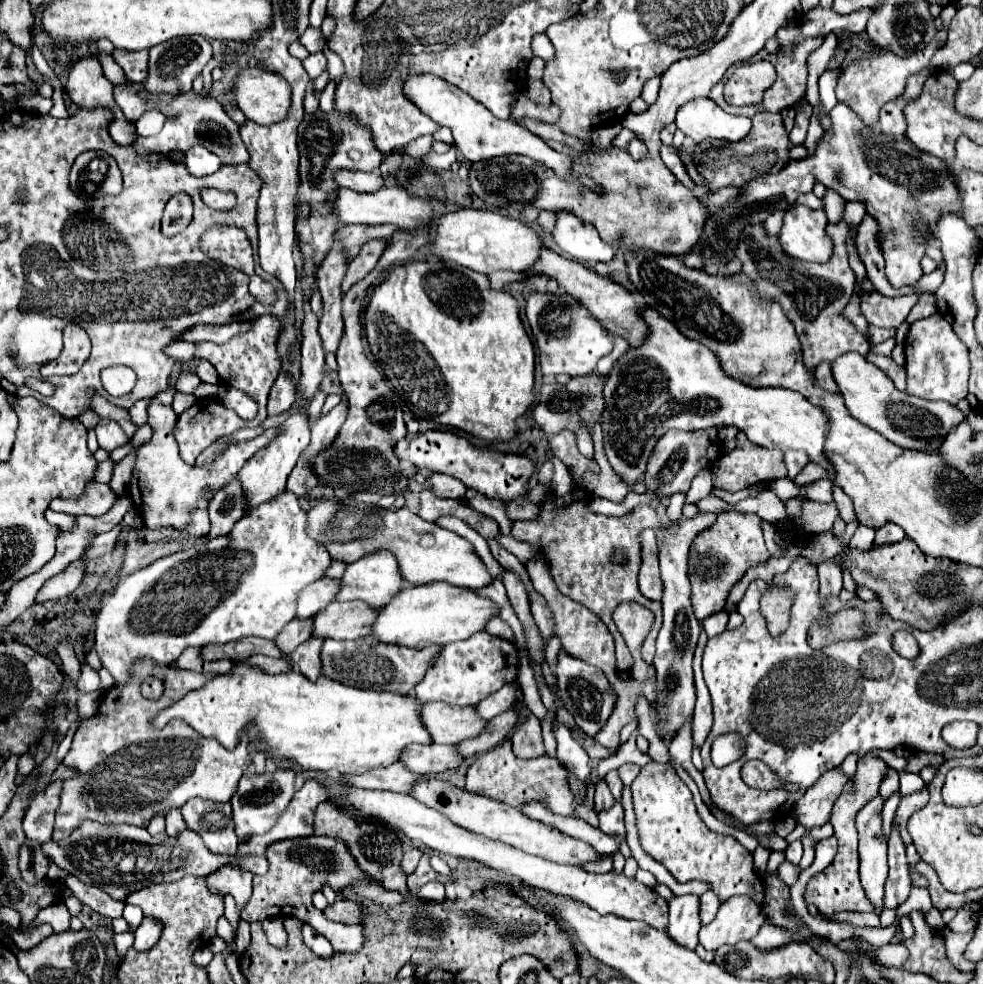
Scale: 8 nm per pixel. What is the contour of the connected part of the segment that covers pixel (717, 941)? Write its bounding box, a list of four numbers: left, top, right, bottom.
[699,898,765,950]

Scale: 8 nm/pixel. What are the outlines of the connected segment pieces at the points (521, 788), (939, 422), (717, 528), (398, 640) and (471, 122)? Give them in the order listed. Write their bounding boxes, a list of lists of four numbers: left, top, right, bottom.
[[465,738,565,814],[831,352,965,452],[689,512,769,620],[371,584,497,648],[405,74,573,176]]

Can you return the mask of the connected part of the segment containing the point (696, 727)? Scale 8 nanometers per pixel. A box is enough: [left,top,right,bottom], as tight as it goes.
[693,630,713,746]

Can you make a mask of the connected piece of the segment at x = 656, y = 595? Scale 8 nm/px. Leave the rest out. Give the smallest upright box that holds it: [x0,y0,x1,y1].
[639,528,663,600]

